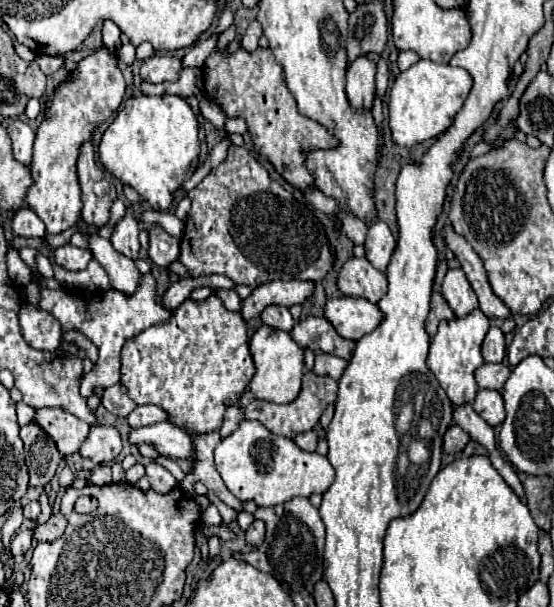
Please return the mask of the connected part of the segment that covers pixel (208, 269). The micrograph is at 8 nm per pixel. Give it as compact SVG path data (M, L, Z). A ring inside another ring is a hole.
M232 144L226 160L190 190L188 198L192 200L192 210L180 242L180 262L194 278L224 274L246 286L260 286L272 280L320 282L334 266L334 254L322 222L294 200L246 148Z

